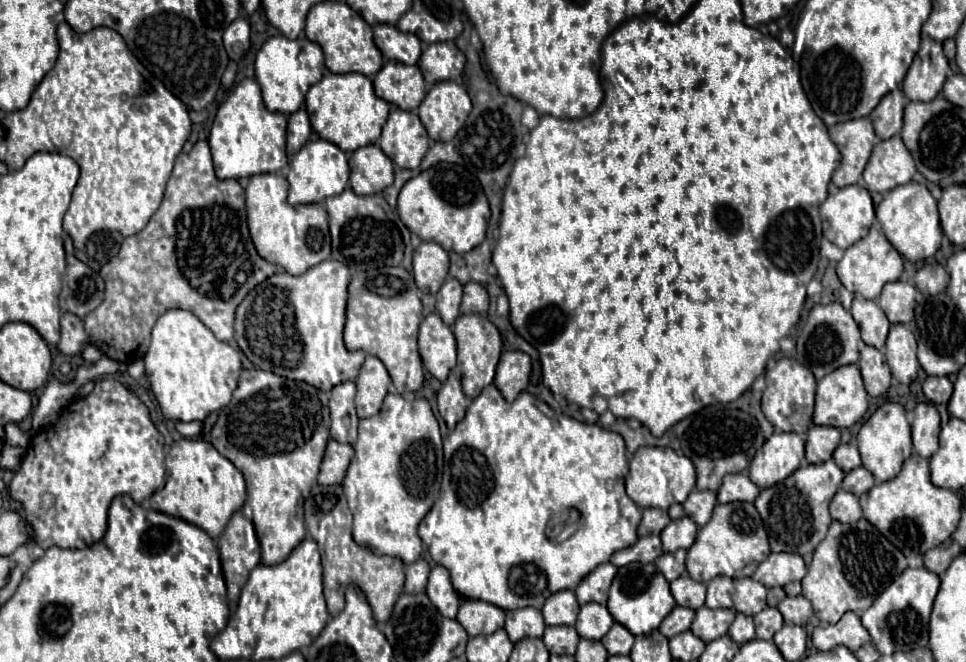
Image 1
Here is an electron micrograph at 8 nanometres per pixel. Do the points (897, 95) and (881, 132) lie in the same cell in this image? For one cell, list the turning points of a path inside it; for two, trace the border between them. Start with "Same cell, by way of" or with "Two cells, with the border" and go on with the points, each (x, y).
Same cell, by way of (895, 124)

